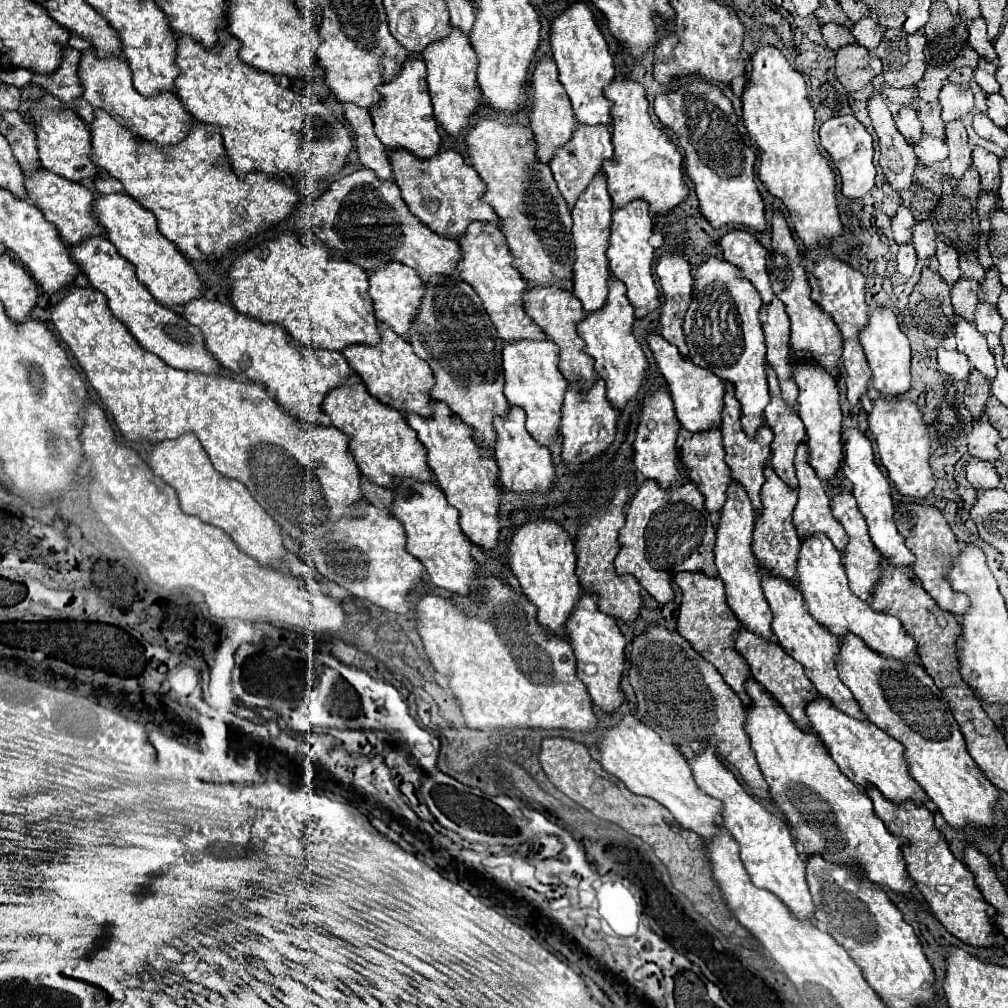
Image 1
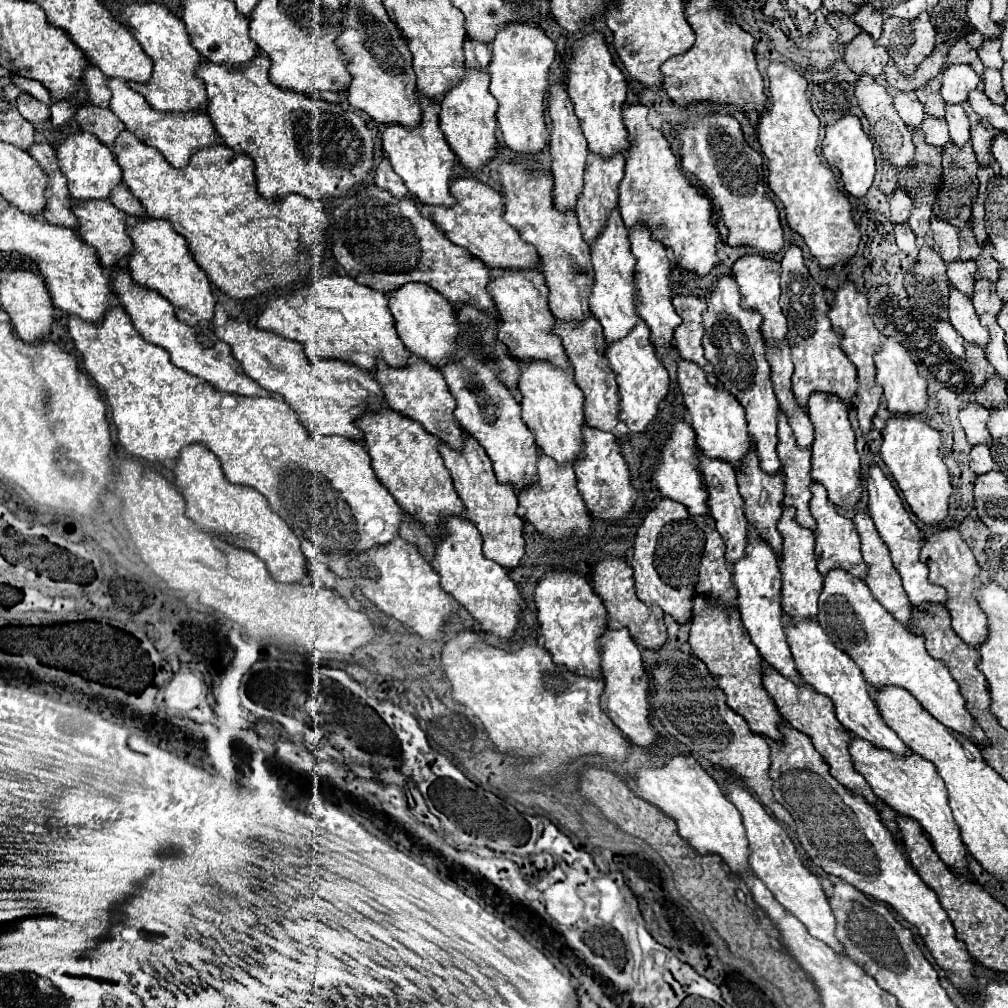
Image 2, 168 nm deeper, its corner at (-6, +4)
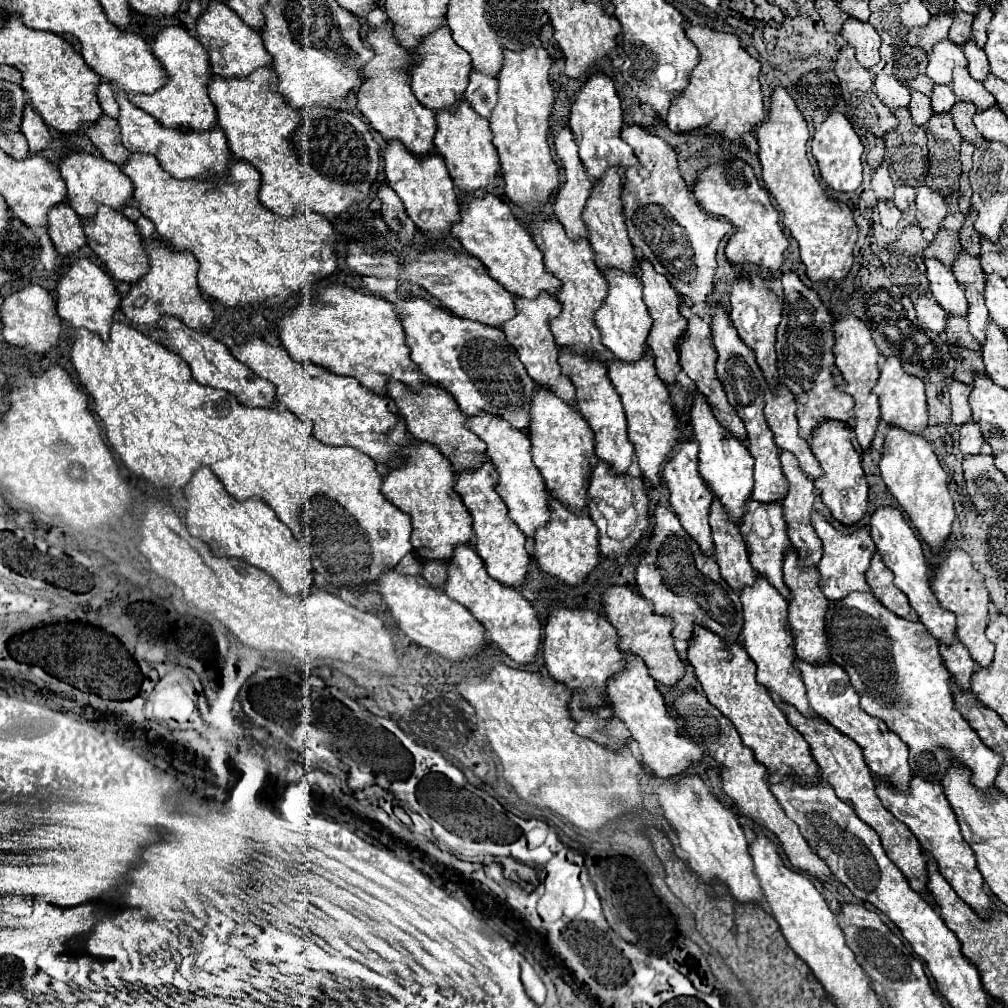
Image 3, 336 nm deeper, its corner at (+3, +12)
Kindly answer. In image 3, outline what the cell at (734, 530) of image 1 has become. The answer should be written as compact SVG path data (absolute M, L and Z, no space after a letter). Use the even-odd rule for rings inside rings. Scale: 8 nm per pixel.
M757 576L755 586L743 588L741 602L743 602L743 618L745 618L745 626L741 632L743 646L749 654L749 658L757 666L759 684L763 684L767 688L767 692L777 696L781 702L795 706L803 716L811 718L813 710L807 702L801 674L793 664L795 644L793 644L793 636L791 636L791 630L787 624L787 602L771 584L767 584L767 580L763 576Z

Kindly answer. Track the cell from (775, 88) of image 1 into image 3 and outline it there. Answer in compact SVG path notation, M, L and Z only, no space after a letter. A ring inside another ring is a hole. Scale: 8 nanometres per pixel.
M777 88L771 98L769 118L757 126L759 162L763 166L763 180L765 180L767 190L773 194L779 208L783 210L783 224L787 226L791 236L799 242L799 254L801 254L801 262L807 268L807 276L813 282L821 282L821 280L841 282L841 280L845 280L845 276L849 274L849 270L853 266L853 246L857 242L857 224L853 220L851 208L829 198L827 192L823 190L823 186L819 184L819 180L815 178L813 166L809 164L809 160L805 156L807 154L807 140L809 140L807 122L803 120L801 112L797 110L793 98L785 92L785 88Z

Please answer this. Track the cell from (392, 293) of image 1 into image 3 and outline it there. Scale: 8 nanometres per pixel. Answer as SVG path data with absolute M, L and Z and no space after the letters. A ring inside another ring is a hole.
M407 298L399 308L403 314L401 322L407 334L407 346L411 348L411 360L433 386L451 392L465 416L487 412L501 416L519 432L527 430L527 408L535 382L529 378L515 348L511 348L499 328L459 318L421 298Z

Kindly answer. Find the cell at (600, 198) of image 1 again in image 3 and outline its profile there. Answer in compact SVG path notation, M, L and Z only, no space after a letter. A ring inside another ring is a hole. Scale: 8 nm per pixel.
M611 268L605 274L607 282L609 282L609 296L603 302L603 306L599 308L599 312L595 314L595 324L603 334L603 344L613 352L613 356L617 360L623 362L633 362L643 358L643 352L647 352L647 338L651 332L651 316L645 308L643 302L643 290L641 290L641 280L635 274L627 274L621 270Z

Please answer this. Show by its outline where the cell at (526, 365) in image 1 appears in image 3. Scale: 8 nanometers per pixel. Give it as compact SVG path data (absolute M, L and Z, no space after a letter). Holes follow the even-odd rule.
M539 386L533 392L529 416L531 416L529 440L533 444L531 454L533 454L535 466L543 474L545 488L559 502L567 504L571 512L577 512L579 508L587 508L589 478L599 458L595 456L593 432L587 426L585 418L575 408L571 408L561 398L557 398L553 392L547 392L545 388L539 388Z

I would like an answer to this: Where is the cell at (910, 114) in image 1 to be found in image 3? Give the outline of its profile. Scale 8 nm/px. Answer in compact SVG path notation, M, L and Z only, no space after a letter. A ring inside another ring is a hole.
M877 74L877 76L873 78L873 84L875 84L875 90L877 90L879 100L881 100L889 110L897 110L897 108L909 104L909 90L907 90L899 80L895 80L893 76Z

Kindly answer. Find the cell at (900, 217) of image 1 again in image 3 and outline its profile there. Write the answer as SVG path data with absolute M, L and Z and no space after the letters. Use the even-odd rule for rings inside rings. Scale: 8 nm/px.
M881 164L879 168L873 170L871 186L873 186L877 198L881 198L881 200L889 200L889 198L893 198L893 190L895 190L895 186L893 186L893 180L891 180L891 176L889 176L885 164Z

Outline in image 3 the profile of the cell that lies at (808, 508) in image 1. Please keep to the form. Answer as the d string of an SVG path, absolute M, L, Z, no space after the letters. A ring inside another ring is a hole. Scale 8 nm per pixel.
M813 512L813 528L823 542L823 558L819 562L819 574L823 584L823 594L827 600L837 602L851 592L871 592L865 582L865 572L871 566L871 556L875 554L875 544L865 530L857 530L855 534L841 534L835 530L819 512Z

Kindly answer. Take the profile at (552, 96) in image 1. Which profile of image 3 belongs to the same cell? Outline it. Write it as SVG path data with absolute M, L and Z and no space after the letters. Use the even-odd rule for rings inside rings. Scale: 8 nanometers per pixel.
M555 124L553 126L553 136L555 136L555 152L561 160L561 170L563 170L563 176L565 176L565 184L559 188L557 192L557 198L555 198L555 218L563 224L567 236L571 240L581 240L581 238L589 238L589 232L587 232L587 226L581 218L583 210L585 210L585 202L589 198L589 192L593 188L593 182L589 180L579 156L577 156L577 144L573 140L573 134L569 132L569 128L565 128L565 124Z

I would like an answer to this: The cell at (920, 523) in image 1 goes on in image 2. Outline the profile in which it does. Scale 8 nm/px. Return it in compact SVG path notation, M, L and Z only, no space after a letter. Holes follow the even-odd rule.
M936 528L934 534L926 536L920 544L920 558L926 560L928 568L930 568L930 580L944 586L948 592L948 612L952 616L952 628L954 632L968 644L976 646L980 642L984 642L986 636L986 616L980 608L980 604L976 602L976 598L972 596L972 590L980 584L980 566L972 554L972 550L968 548L968 544L964 542L962 534L958 532L958 528Z

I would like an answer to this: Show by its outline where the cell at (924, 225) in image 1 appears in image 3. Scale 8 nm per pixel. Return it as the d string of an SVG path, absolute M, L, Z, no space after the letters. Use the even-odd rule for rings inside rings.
M897 186L897 188L895 188L895 196L893 196L895 206L897 206L899 210L909 210L909 208L913 208L913 206L915 206L915 190L916 188L913 186Z

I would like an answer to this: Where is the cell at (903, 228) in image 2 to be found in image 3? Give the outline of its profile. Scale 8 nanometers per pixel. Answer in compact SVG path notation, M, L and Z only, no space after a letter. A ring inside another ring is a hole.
M879 200L879 202L877 202L877 210L879 210L879 214L881 214L881 224L883 224L885 228L889 228L889 230L897 228L897 224L899 224L899 220L901 220L901 212L895 208L893 200Z

